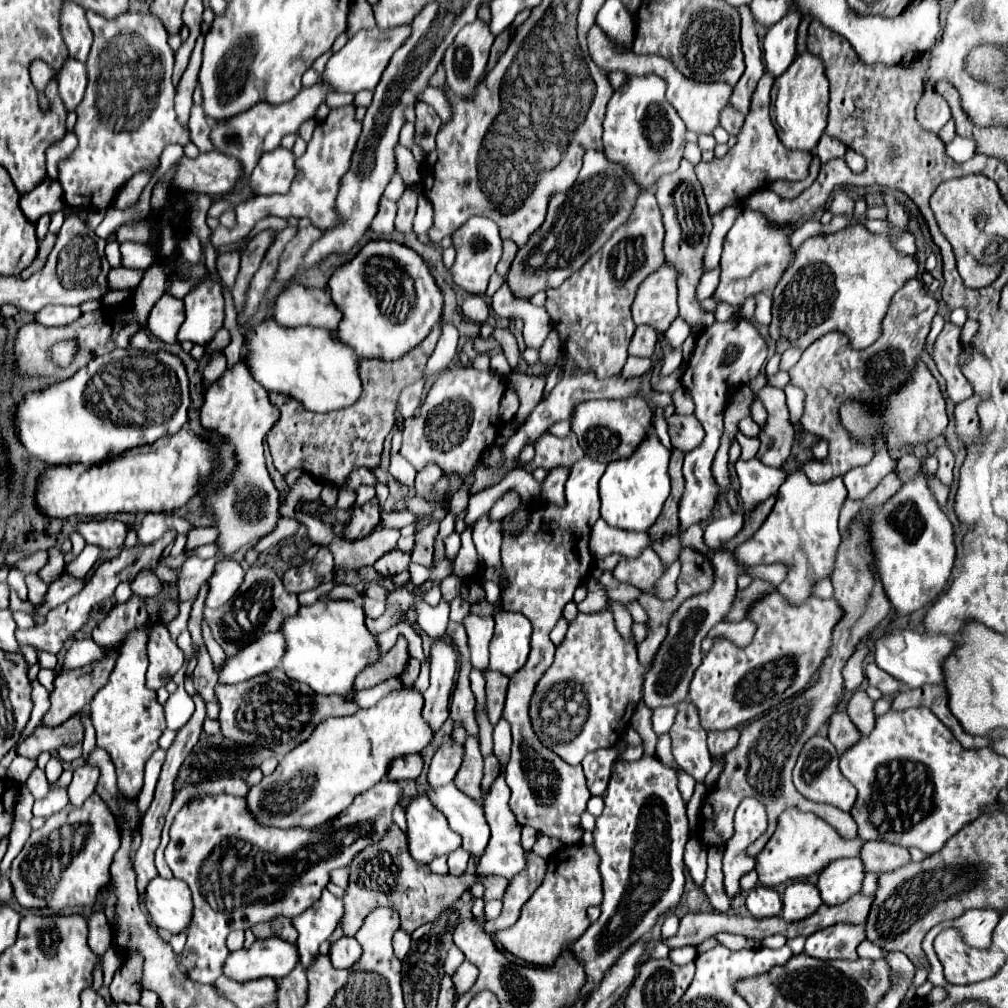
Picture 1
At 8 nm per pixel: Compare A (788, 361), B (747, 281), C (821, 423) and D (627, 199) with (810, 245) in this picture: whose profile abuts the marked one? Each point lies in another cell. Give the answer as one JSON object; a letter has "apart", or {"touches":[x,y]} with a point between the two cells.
{"A":{"touches":[793,347]},"B":{"touches":[779,278]},"C":{"touches":[880,325]},"D":"apart"}

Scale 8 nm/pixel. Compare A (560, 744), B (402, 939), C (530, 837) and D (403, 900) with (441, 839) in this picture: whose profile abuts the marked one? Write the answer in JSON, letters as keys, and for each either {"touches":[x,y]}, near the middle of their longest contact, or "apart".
{"A":"apart","B":"apart","C":"apart","D":{"touches":[410,853]}}

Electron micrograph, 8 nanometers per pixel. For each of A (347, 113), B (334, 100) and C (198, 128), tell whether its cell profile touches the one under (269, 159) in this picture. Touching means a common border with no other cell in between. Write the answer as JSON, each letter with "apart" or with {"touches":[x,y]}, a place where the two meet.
{"A":{"touches":[288,187]},"B":"apart","C":"apart"}

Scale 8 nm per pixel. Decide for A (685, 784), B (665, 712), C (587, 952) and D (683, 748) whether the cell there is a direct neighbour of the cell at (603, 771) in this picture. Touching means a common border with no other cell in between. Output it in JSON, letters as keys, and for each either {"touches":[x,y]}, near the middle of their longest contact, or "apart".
{"A":"apart","B":"apart","C":{"touches":[609,777]},"D":"apart"}

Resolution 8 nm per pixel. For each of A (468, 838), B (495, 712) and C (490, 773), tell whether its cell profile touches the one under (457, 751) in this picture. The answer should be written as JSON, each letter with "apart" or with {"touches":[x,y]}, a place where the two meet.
{"A":{"touches":[439,786]},"B":"apart","C":"apart"}

